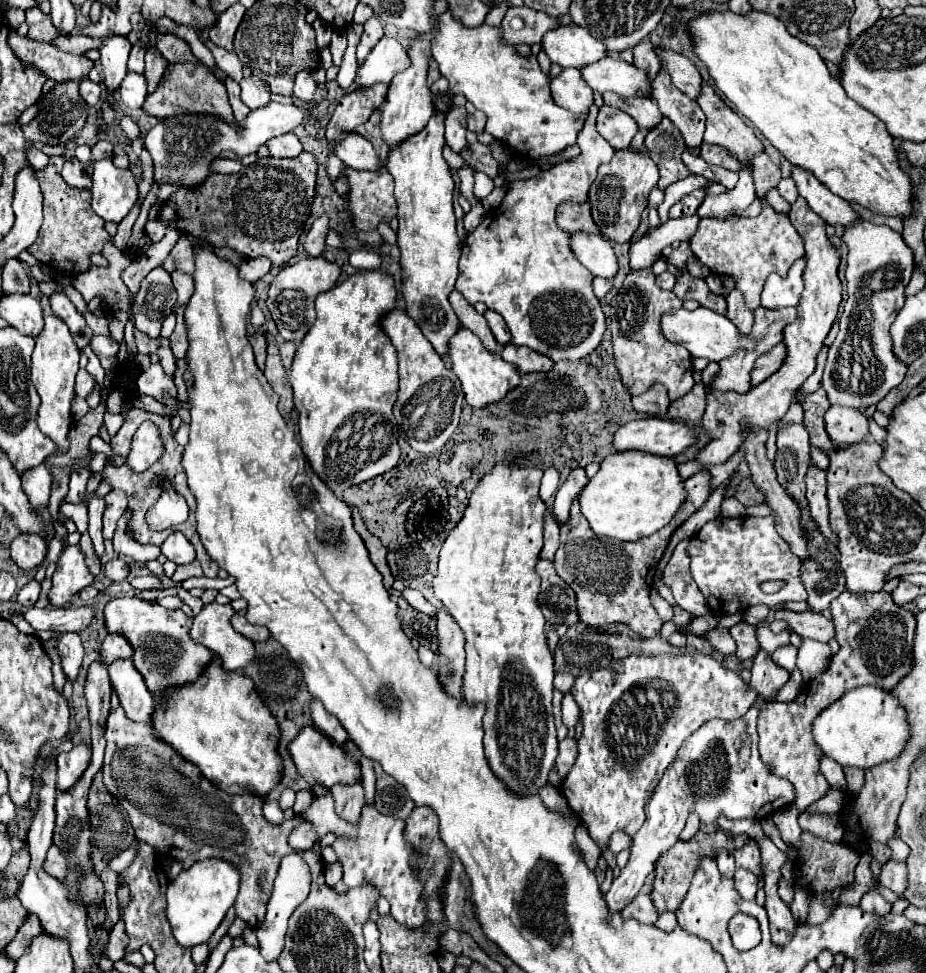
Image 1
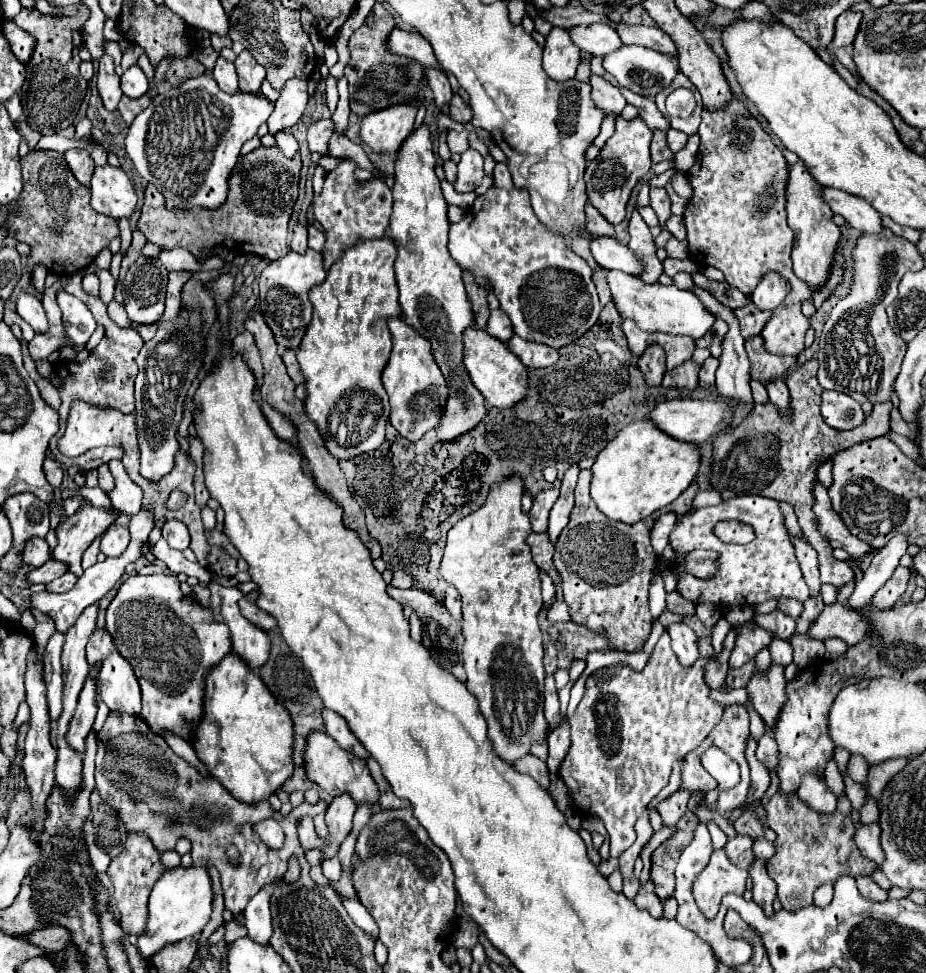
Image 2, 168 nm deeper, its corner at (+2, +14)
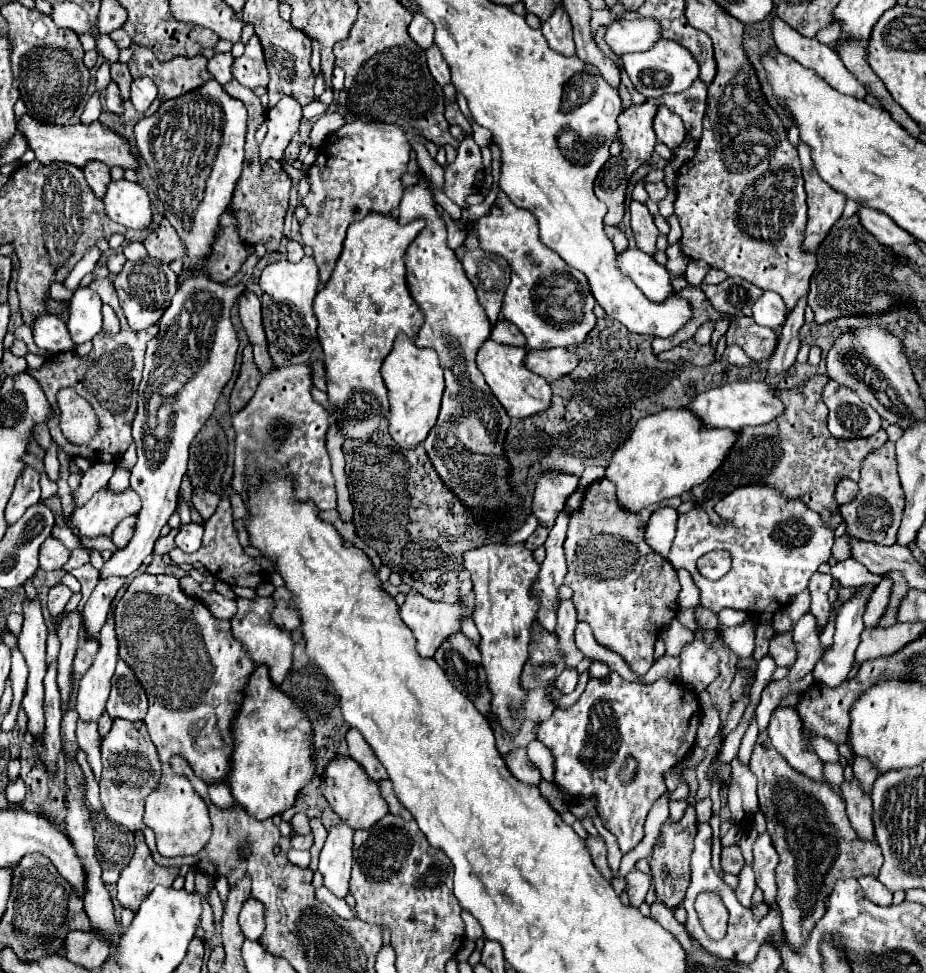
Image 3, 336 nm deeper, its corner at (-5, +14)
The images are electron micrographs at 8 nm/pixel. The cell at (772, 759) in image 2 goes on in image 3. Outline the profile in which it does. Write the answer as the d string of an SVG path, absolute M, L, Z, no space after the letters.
M761 732L755 742L749 770L757 776L759 808L767 818L767 832L779 854L777 904L779 904L779 912L781 912L781 920L783 920L785 940L793 950L799 950L807 942L811 928L825 914L825 896L831 894L835 882L843 880L843 878L879 876L879 870L883 864L883 854L879 852L879 846L873 840L861 840L857 836L857 832L851 828L843 798L837 792L833 792L827 784L817 784L817 782L805 778L803 774L793 772L793 768L787 764L787 760L783 760L783 756L773 748L767 732Z

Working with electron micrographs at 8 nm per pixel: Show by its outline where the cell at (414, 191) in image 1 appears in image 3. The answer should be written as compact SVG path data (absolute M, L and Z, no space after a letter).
M423 174L417 186L409 186L405 190L399 204L401 224L417 218L425 218L427 226L409 246L405 254L405 266L411 296L423 310L425 324L413 342L419 348L433 348L445 370L441 412L423 446L443 484L455 492L455 496L461 500L461 504L465 504L479 524L489 526L487 530L497 530L503 522L509 526L509 518L523 510L523 502L509 484L511 466L503 454L511 420L475 366L475 354L489 338L491 322L477 302L475 288L465 276L461 262L447 246L445 222L435 210L435 200Z

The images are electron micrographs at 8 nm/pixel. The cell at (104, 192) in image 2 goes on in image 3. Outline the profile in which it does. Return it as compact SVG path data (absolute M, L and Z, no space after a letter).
M129 180L109 182L103 198L107 216L125 228L145 230L151 226L151 202L149 194Z

